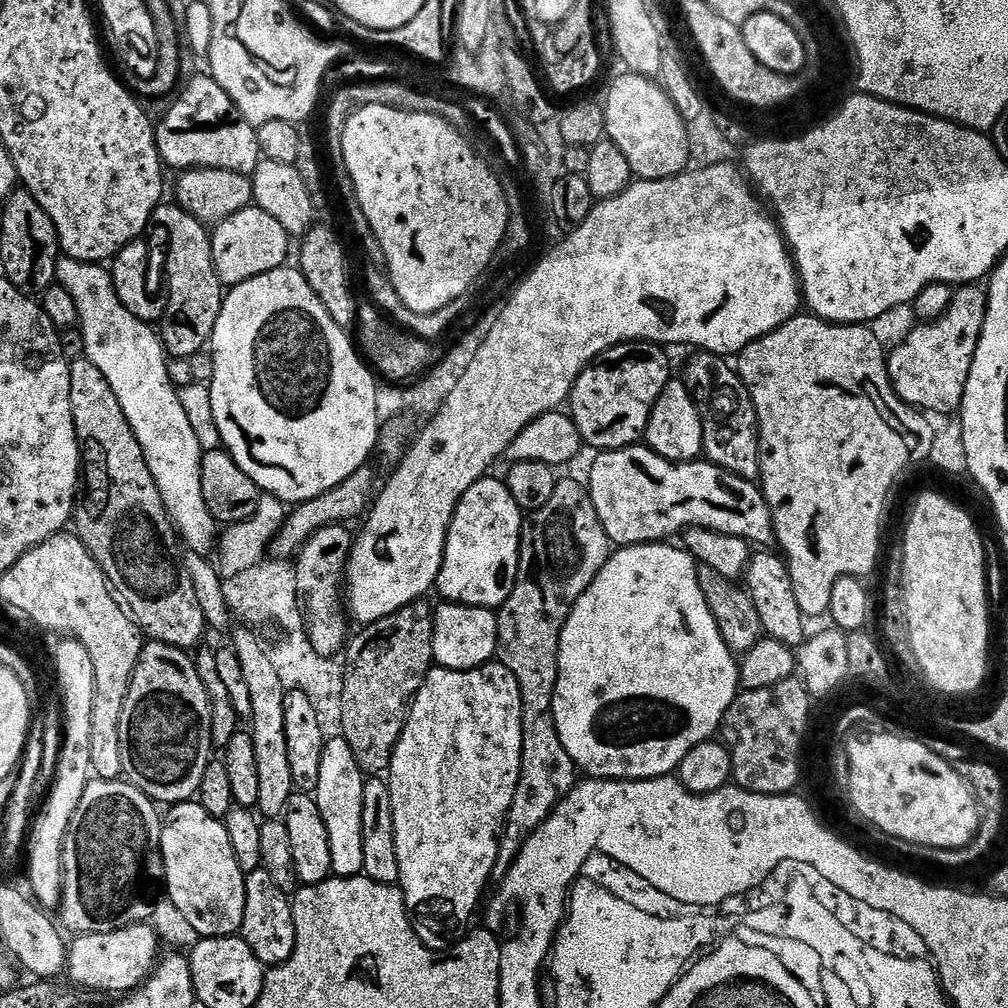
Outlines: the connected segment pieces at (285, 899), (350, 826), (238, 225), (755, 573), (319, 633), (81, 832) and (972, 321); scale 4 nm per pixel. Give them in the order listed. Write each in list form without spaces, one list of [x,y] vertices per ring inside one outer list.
[[[263,866],[247,873],[244,878],[246,886],[246,914],[242,918],[239,935],[250,946],[250,950],[265,966],[284,964],[294,954],[296,945],[296,927],[292,913],[292,901],[289,893],[274,884],[267,869]]]
[[[343,735],[329,739],[321,754],[321,768],[318,770],[318,784],[314,791],[314,799],[321,812],[322,822],[325,823],[326,834],[329,835],[332,872],[340,878],[358,876],[364,871],[362,802],[365,779],[366,773],[358,766]]]
[[[249,206],[215,225],[211,233],[212,261],[219,283],[235,286],[255,276],[266,274],[275,268],[285,267],[288,256],[288,231],[275,218],[270,218],[260,208]]]
[[[756,550],[749,555],[748,571],[744,573],[742,580],[748,597],[754,602],[754,610],[758,610],[763,635],[796,650],[806,639],[806,617],[798,606],[798,598],[794,598],[794,586],[783,555],[768,551],[772,550]]]
[[[331,524],[329,528],[318,530],[308,539],[308,543],[300,549],[294,560],[297,594],[303,609],[303,630],[308,636],[310,646],[318,654],[331,658],[338,654],[335,652],[343,653],[350,640],[349,617],[346,615],[342,593],[346,588],[346,569],[348,557],[352,555],[354,536],[346,529],[344,524]]]
[[[93,779],[85,788],[82,800],[66,830],[61,862],[64,867],[64,883],[58,907],[59,923],[72,934],[85,932],[113,932],[128,928],[131,924],[151,921],[156,912],[156,899],[162,896],[164,883],[164,859],[160,853],[160,829],[162,816],[156,813],[157,801],[151,800],[142,790],[123,779]]]
[[[956,304],[956,308],[948,308],[943,316],[921,323],[896,349],[891,349],[887,357],[888,377],[892,379],[892,389],[905,404],[925,413],[937,412],[940,416],[959,413],[960,403],[966,390],[966,378],[970,374],[970,366],[974,362],[976,351],[972,344],[978,346],[980,335],[976,333],[976,324],[984,324],[980,316],[972,316],[972,304]]]

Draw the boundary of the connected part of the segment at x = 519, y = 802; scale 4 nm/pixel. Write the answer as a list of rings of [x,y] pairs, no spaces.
[[[557,479],[556,489],[550,494],[550,502],[542,510],[531,513],[520,529],[520,569],[510,598],[498,610],[498,646],[496,656],[499,663],[506,665],[510,674],[518,678],[522,690],[522,710],[524,711],[524,737],[522,738],[522,762],[518,786],[514,790],[514,802],[508,811],[507,821],[500,838],[500,853],[496,859],[495,875],[503,878],[508,868],[520,853],[520,847],[531,832],[544,824],[545,818],[555,810],[557,804],[576,787],[578,769],[576,763],[566,754],[558,738],[556,723],[552,721],[552,699],[556,689],[558,674],[558,654],[560,653],[560,631],[572,612],[572,605],[594,582],[602,566],[614,551],[606,530],[594,510],[592,495],[583,483],[576,480]]]

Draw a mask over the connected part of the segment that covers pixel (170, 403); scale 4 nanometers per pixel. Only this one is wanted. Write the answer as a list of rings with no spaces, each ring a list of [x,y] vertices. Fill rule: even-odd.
[[[60,258],[57,262],[56,280],[59,287],[64,288],[74,298],[76,309],[80,315],[78,328],[84,331],[83,355],[110,382],[110,390],[118,398],[122,410],[132,427],[132,433],[138,438],[138,442],[144,451],[146,462],[150,466],[150,474],[162,494],[162,502],[167,511],[174,508],[174,512],[184,510],[184,504],[190,500],[194,504],[194,488],[202,488],[202,476],[194,476],[194,456],[202,447],[202,440],[198,433],[197,425],[190,422],[190,418],[179,401],[178,388],[172,384],[167,373],[169,357],[160,342],[157,329],[151,323],[139,320],[134,313],[128,309],[129,305],[121,300],[116,288],[112,285],[112,277],[107,267],[100,264],[87,264],[81,260],[70,260]]]

